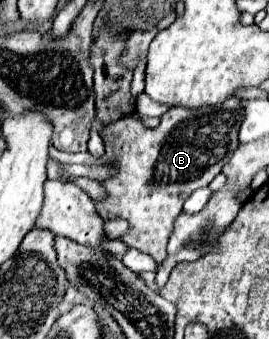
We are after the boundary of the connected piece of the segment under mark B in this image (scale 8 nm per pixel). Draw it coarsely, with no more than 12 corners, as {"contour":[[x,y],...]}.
{"contour":[[241,99],[169,109],[159,127],[125,117],[105,155],[49,156],[111,165],[103,219],[121,241],[167,255],[185,199],[239,145]]}

